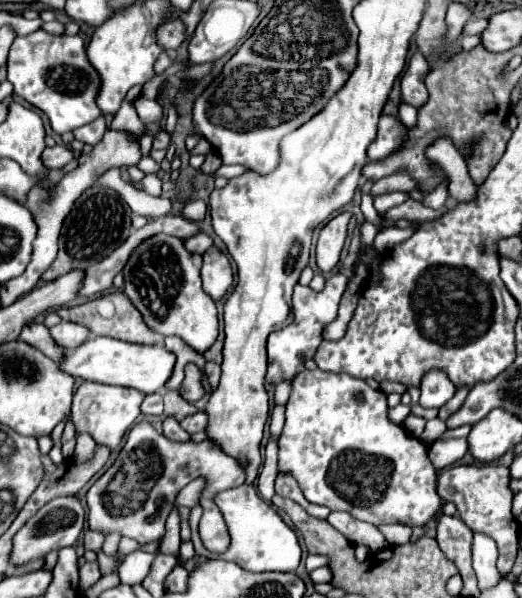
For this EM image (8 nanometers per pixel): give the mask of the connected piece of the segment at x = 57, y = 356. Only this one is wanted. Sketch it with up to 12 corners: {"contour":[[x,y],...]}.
{"contour":[[31,322],[21,330],[21,340],[37,346],[55,362],[63,362],[61,348],[49,328]]}

